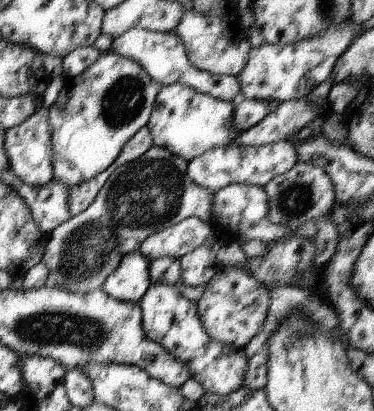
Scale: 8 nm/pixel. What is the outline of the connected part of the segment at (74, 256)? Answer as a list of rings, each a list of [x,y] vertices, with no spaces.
[[[152,146],[140,159],[112,172],[86,211],[71,216],[49,234],[44,252],[44,264],[50,274],[47,284],[70,292],[98,290],[119,268],[123,257],[138,252],[151,234],[185,218],[200,218],[211,225],[213,194],[189,179],[188,163],[166,148]]]

